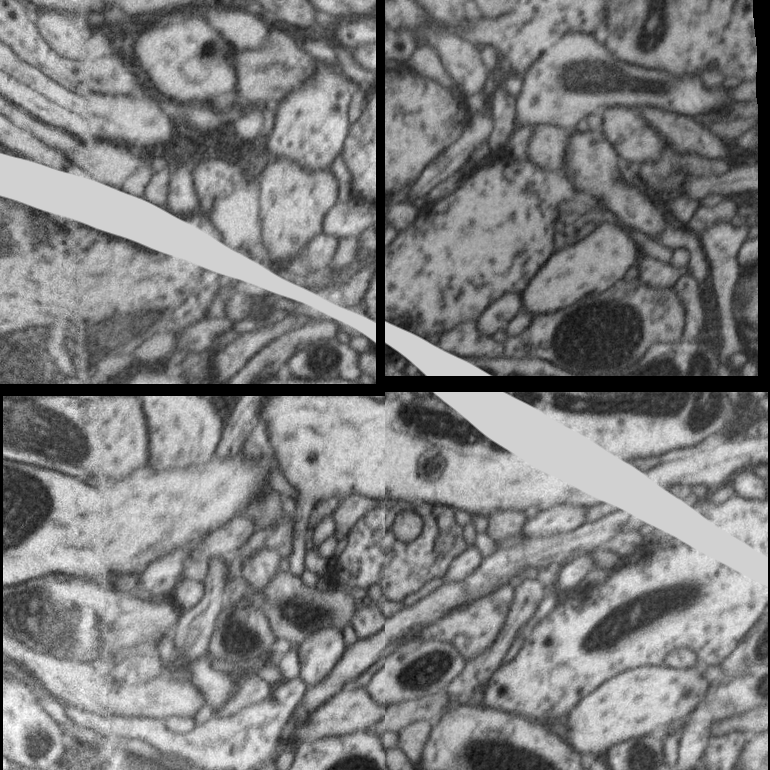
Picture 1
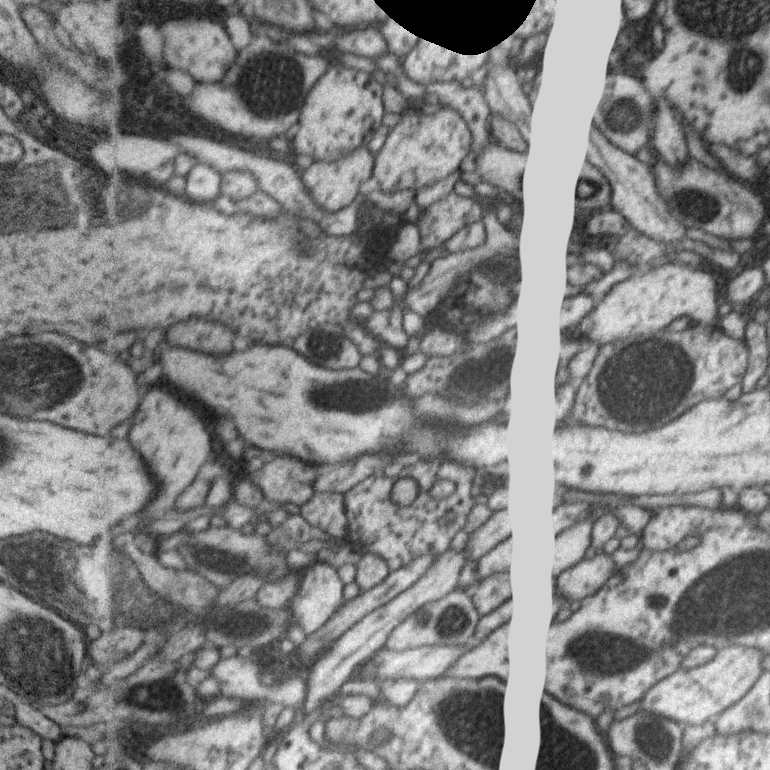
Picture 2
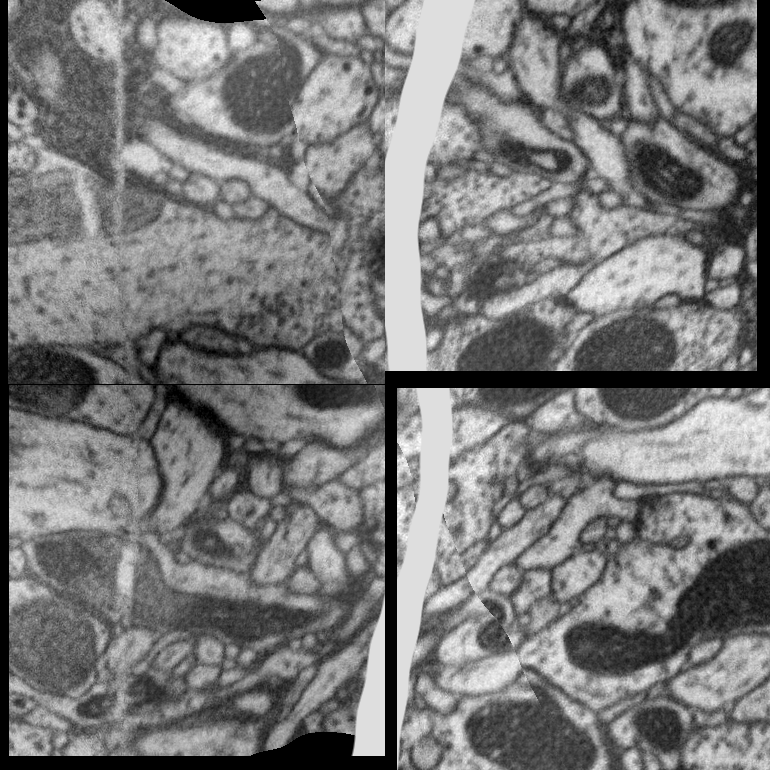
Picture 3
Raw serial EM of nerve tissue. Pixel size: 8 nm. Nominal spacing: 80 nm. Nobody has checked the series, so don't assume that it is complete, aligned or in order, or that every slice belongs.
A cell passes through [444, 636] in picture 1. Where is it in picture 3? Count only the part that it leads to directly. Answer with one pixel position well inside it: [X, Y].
[537, 585]

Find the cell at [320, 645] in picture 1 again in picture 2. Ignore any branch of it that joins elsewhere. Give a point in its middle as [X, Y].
[321, 596]

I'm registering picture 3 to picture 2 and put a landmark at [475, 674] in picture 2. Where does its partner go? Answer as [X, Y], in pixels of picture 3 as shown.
[520, 689]

